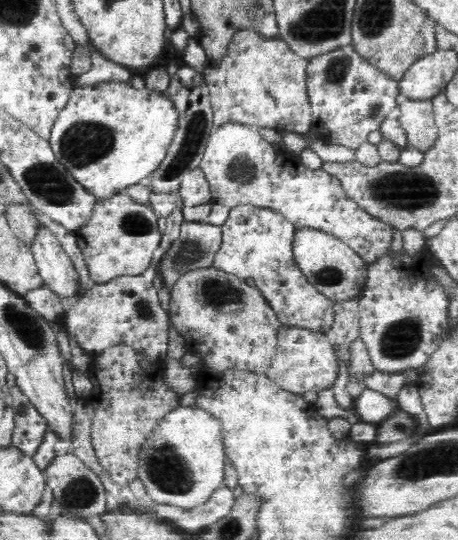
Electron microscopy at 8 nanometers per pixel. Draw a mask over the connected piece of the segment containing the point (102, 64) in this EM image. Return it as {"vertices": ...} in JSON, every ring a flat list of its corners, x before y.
{"vertices":[[93,52,91,59,92,66,89,71,83,73,81,76,76,76,76,80,74,81,75,87,95,85,110,81,130,81,131,72,129,72,127,67,112,62,105,56,101,56,99,52]]}

